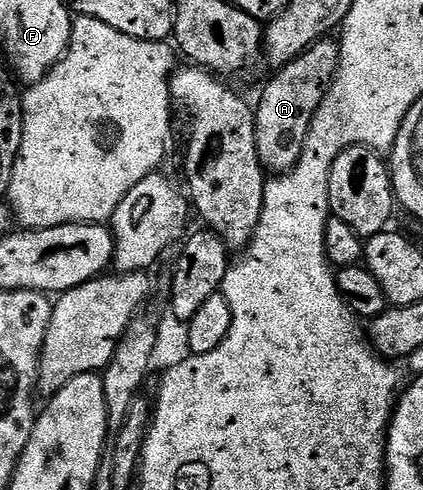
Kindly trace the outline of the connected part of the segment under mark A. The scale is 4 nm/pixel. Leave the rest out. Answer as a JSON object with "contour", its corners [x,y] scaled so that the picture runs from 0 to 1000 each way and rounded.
{"contour":[[[792,80],[745,84],[719,108],[693,118],[681,133],[669,135],[648,151],[650,159],[622,182],[612,198],[612,214],[603,224],[603,273],[608,276],[608,308],[612,329],[631,349],[676,349],[712,324],[712,308],[721,300],[721,284],[730,276],[730,259],[740,251],[740,235],[749,218],[764,208],[792,147],[801,135],[801,86]]]}

